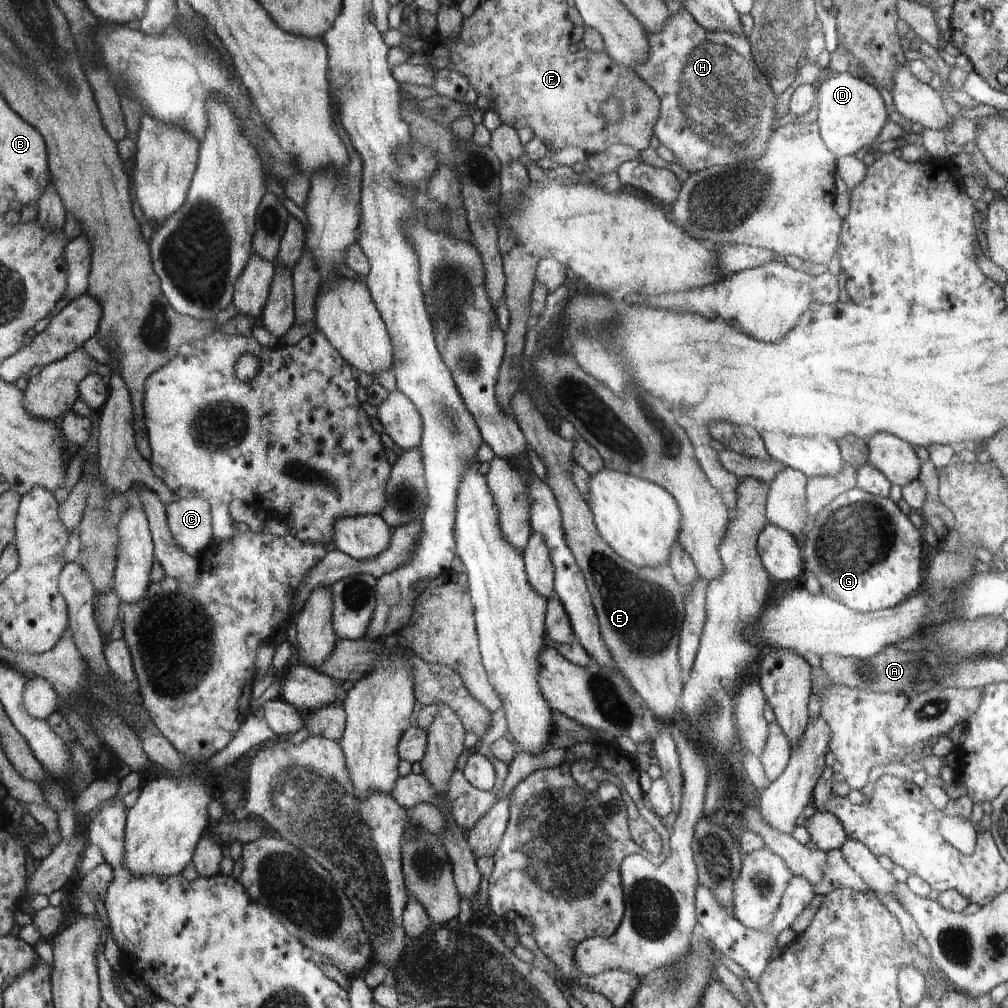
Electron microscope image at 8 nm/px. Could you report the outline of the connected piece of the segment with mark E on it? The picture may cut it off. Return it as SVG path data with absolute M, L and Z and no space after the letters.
M524 390L510 398L509 406L514 422L522 432L527 445L536 454L547 471L547 484L554 492L560 513L564 539L572 552L576 564L585 579L592 605L597 615L600 636L612 660L631 688L640 694L648 712L660 722L672 718L676 710L678 694L682 692L680 678L678 636L684 620L684 596L671 572L671 566L662 564L658 568L638 568L623 560L599 534L595 518L586 500L581 496L571 475L574 465L575 438L566 440L546 424L546 419L536 409Z

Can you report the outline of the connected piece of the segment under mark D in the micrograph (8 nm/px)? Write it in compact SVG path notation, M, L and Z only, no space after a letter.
M831 73L823 75L816 86L818 95L818 120L819 135L823 138L827 148L839 158L842 156L858 155L858 150L868 150L888 122L886 104L880 96L880 92L856 78L852 73Z

